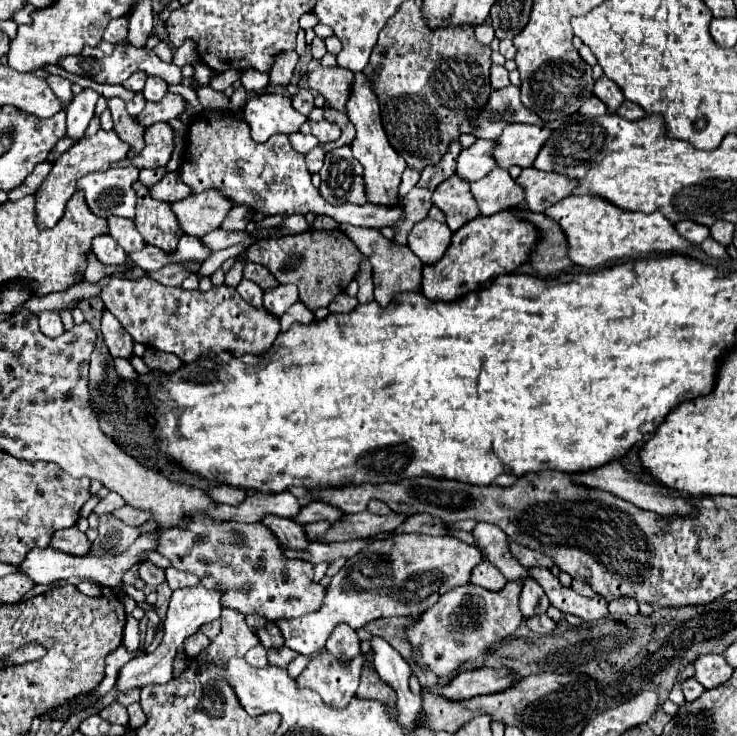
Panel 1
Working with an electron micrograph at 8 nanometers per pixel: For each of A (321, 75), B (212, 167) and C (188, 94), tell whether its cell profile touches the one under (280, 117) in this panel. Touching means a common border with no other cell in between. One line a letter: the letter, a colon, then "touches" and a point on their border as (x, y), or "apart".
A: apart
B: touches (254, 139)
C: apart

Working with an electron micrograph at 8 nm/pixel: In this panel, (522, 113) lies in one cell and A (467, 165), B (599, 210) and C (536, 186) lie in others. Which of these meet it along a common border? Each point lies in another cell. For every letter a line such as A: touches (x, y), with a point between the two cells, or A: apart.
A: touches (486, 139)
B: apart
C: apart

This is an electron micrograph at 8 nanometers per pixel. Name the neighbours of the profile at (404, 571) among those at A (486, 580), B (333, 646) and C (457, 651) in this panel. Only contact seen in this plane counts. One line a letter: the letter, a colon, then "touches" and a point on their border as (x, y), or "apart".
A: touches (472, 569)
B: touches (335, 628)
C: touches (439, 598)

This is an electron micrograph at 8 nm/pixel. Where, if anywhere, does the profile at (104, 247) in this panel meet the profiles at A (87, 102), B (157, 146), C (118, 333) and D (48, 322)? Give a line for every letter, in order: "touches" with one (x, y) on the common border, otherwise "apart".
A: apart
B: apart
C: apart
D: apart

